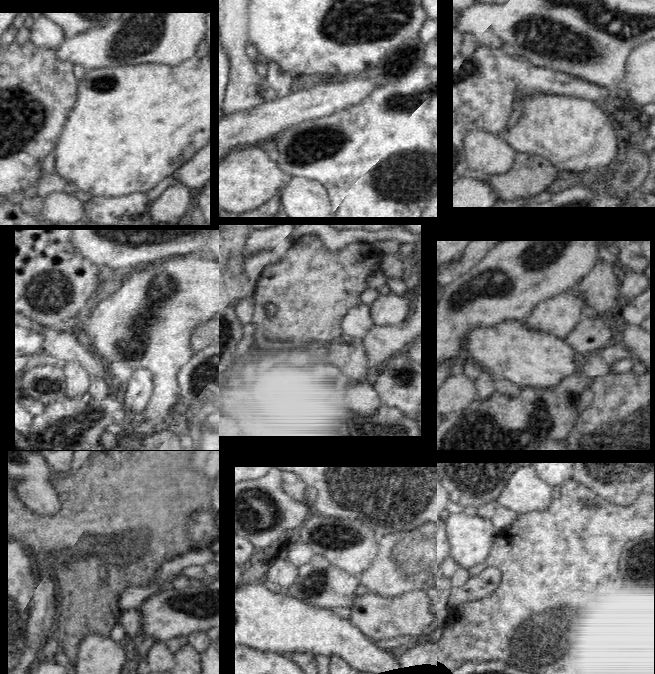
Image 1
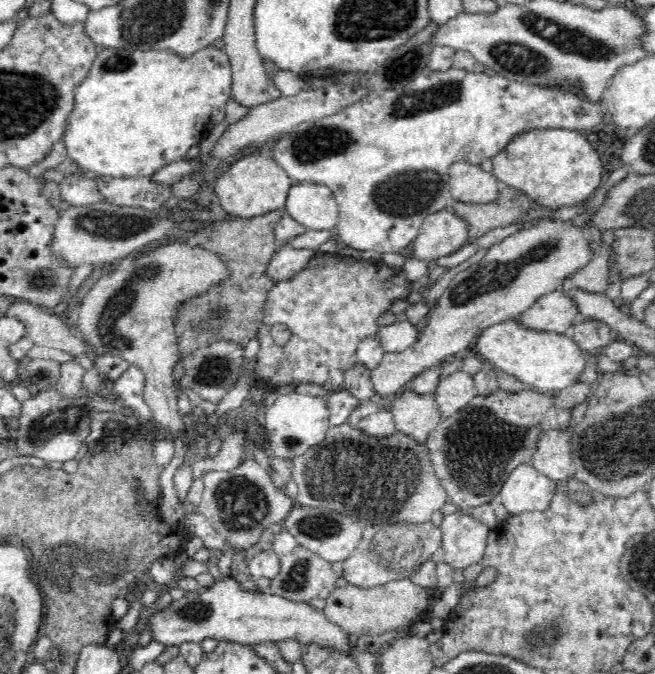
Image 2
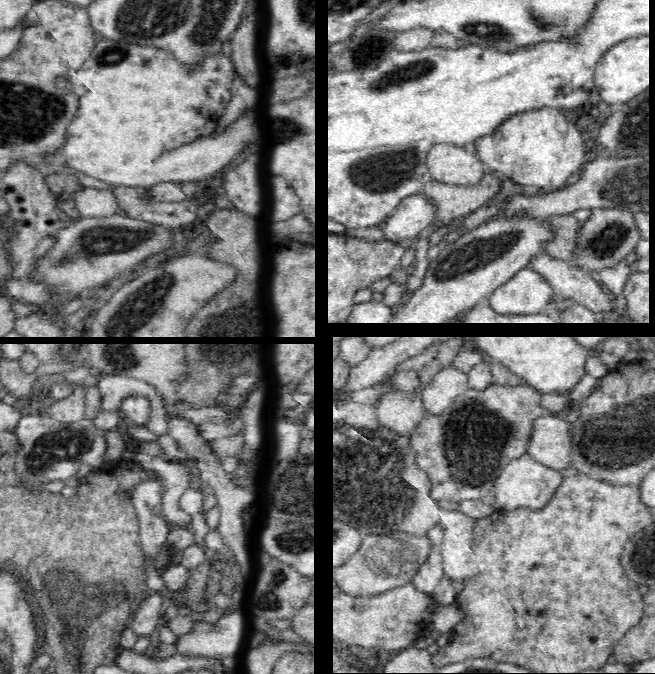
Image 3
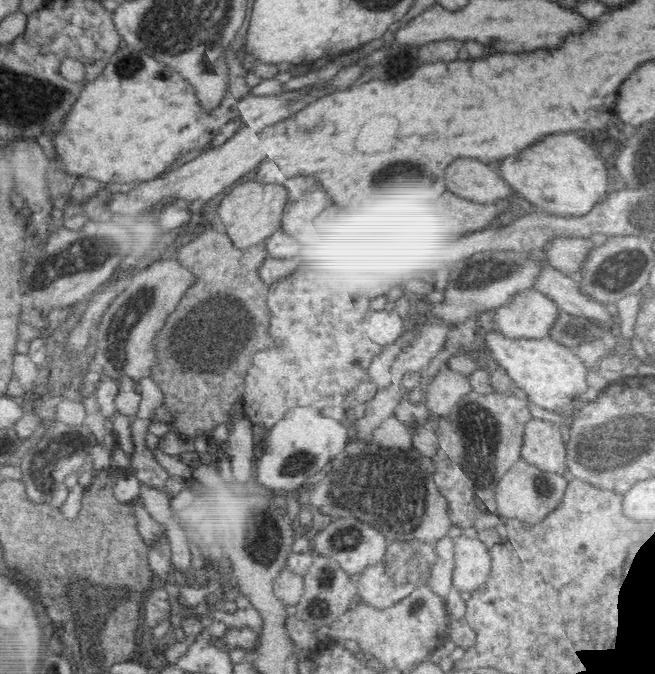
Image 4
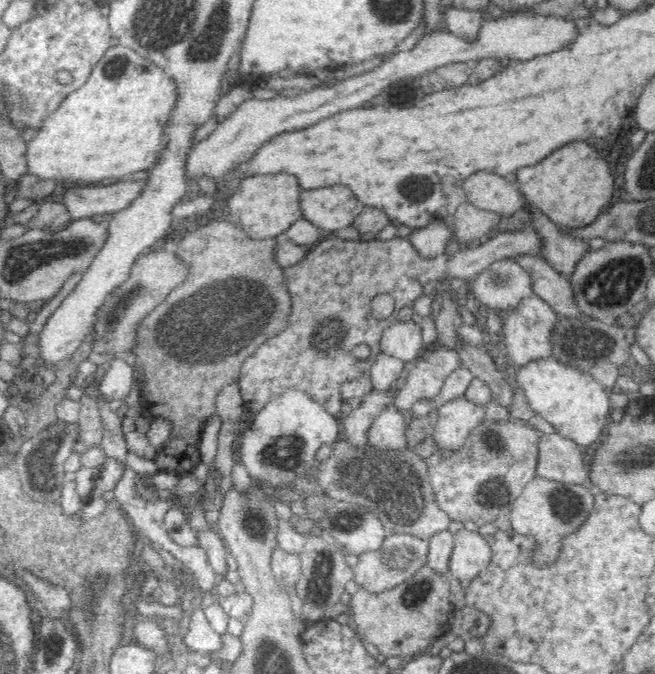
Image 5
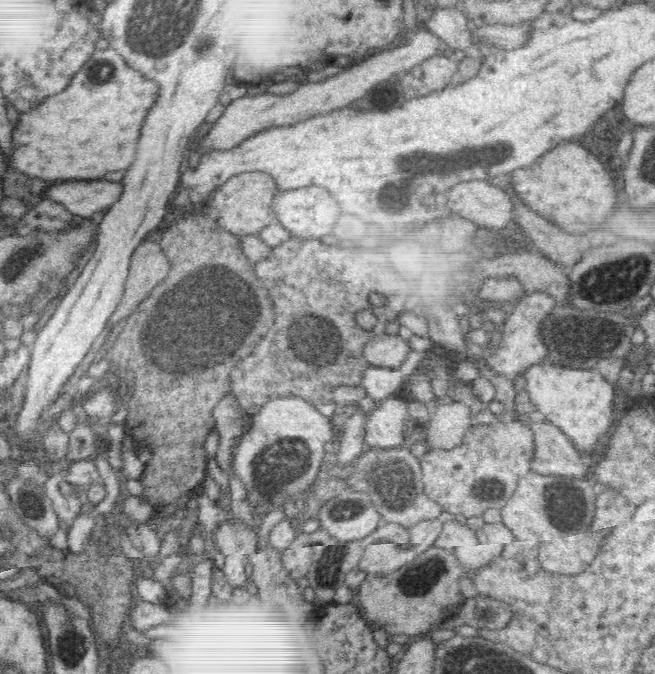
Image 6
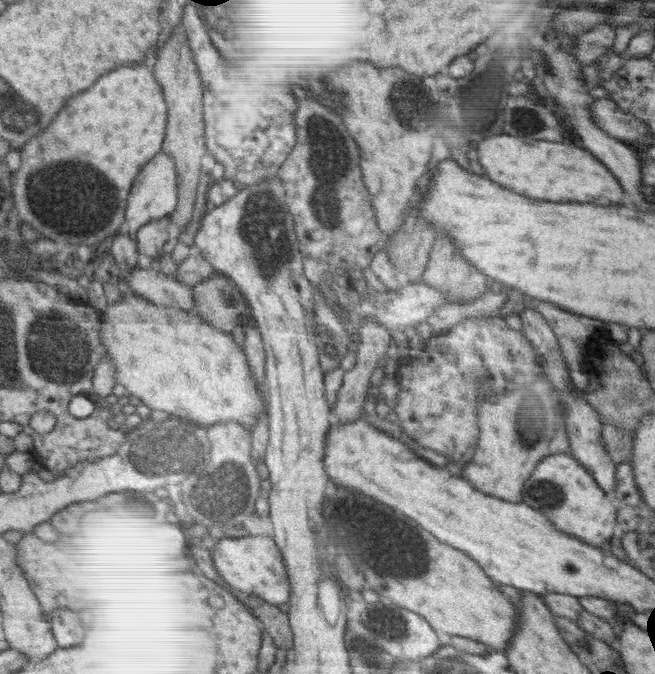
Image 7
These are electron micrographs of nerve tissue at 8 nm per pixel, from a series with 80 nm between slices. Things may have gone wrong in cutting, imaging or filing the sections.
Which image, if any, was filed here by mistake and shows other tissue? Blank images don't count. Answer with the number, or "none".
7

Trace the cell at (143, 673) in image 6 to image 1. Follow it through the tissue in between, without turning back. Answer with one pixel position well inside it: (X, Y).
(98, 661)

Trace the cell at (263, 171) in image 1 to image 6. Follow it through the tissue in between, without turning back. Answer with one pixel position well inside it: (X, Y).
(246, 201)

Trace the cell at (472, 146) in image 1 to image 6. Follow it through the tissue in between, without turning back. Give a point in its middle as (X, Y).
(489, 207)

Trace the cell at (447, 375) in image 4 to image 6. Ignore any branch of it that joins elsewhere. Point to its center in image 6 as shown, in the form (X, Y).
(451, 421)

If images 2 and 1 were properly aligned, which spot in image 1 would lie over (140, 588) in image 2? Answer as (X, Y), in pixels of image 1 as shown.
(153, 581)

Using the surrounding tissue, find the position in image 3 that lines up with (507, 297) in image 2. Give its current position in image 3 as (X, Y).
(484, 273)

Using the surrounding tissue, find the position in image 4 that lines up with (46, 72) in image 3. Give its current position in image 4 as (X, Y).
(53, 58)

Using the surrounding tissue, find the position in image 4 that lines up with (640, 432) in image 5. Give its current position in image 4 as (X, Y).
(623, 418)

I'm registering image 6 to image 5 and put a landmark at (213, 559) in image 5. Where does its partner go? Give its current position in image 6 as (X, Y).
(224, 562)

